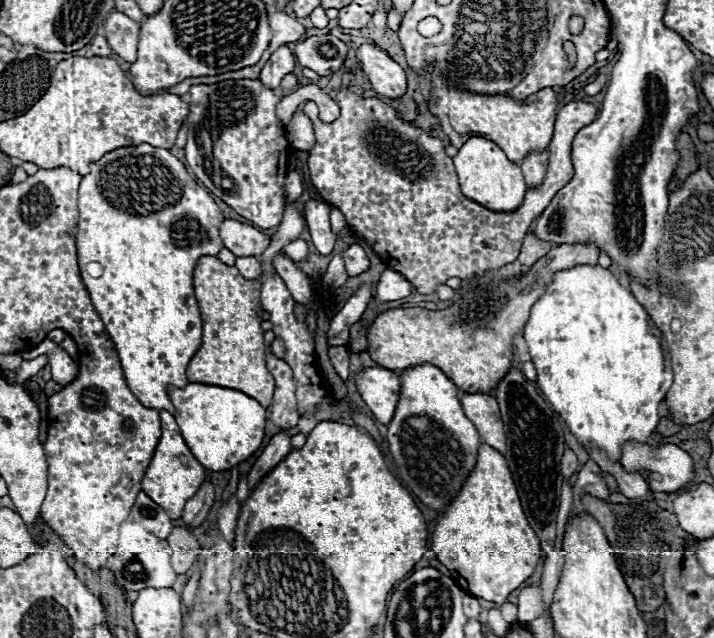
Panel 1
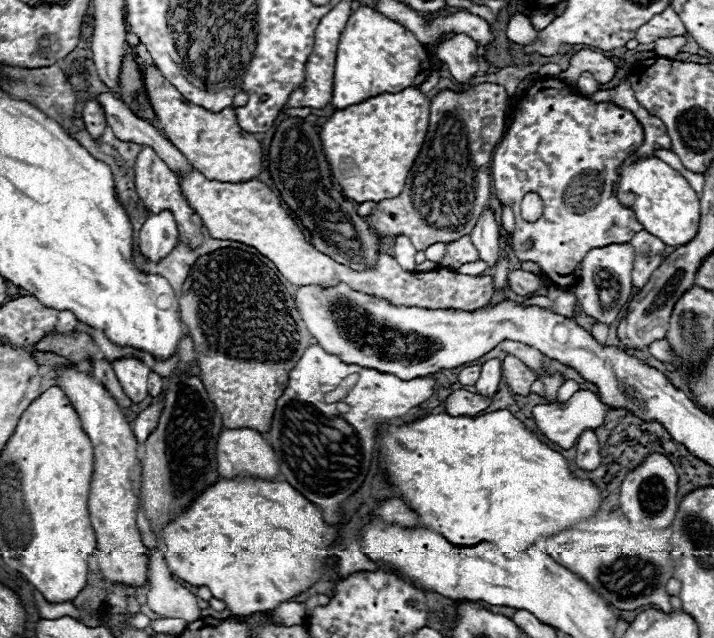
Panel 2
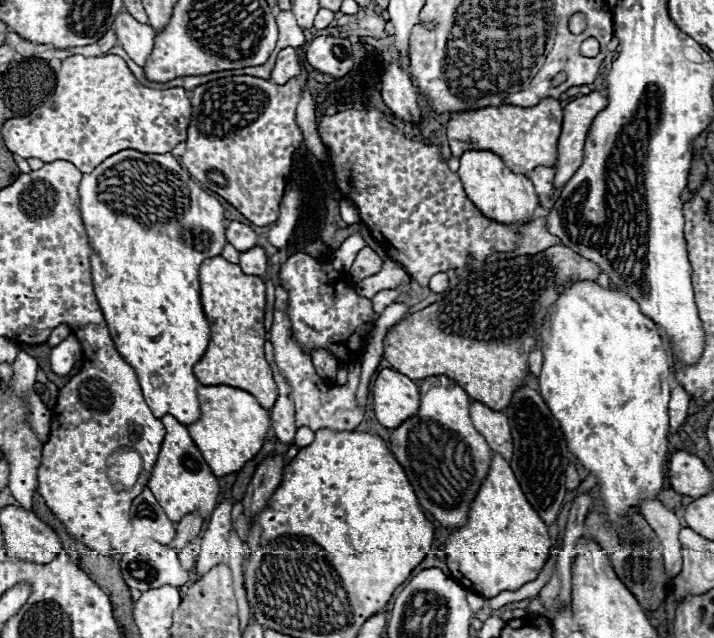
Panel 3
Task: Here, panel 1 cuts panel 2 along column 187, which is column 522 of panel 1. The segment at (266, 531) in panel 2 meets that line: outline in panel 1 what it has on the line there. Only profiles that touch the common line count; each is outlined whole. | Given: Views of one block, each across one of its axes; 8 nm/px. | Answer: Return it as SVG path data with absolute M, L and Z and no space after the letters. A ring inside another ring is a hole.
M482 444L474 470L470 472L460 492L440 512L430 536L430 552L440 560L440 564L444 564L448 570L456 570L466 580L470 594L496 604L504 604L508 594L516 590L534 572L540 560L540 540L524 516L516 484L512 482L514 480L504 456L488 444Z

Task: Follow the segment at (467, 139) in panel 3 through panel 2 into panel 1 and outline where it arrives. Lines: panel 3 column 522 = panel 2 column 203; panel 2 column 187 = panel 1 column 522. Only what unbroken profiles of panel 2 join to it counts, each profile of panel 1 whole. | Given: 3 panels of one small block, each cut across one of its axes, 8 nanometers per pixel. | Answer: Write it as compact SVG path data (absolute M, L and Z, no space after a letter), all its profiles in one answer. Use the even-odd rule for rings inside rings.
M438 70L432 74L432 92L428 98L428 110L440 120L442 130L456 148L460 148L470 136L482 136L498 144L514 162L522 160L526 152L532 152L534 148L544 150L550 144L556 120L556 104L556 92L552 88L542 88L524 100L516 100L506 94L488 96L456 88L448 76Z

